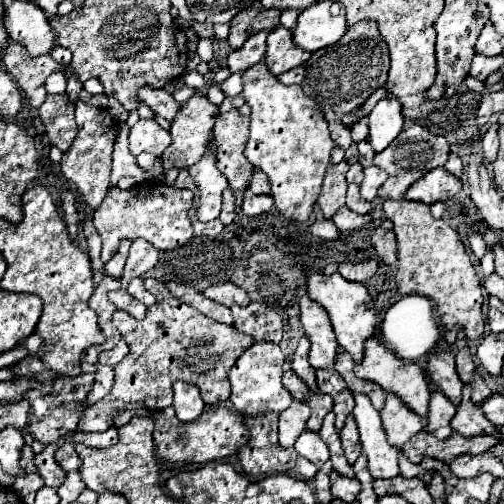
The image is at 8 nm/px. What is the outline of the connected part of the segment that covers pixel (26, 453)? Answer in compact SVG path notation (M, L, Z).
M25 445L23 447L23 453L21 453L21 459L19 459L19 465L23 465L23 469L27 471L27 473L35 473L37 471L37 467L35 467L35 463L33 463L33 449L29 447L29 445Z

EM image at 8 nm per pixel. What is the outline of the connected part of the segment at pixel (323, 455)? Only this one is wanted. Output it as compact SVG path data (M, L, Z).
M303 431L299 435L299 439L295 441L295 451L319 467L329 459L327 445L321 441L317 433L311 433L311 431Z

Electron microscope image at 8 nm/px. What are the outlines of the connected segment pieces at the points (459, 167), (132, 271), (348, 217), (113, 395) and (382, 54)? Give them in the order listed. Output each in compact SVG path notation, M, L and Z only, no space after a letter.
M451 151L451 153L449 153L449 159L447 159L447 163L445 163L445 169L451 171L455 177L461 177L461 175L463 175L463 161L461 161L461 157Z
M133 239L131 251L125 263L125 271L123 271L123 287L127 287L127 283L133 277L141 277L145 271L153 269L155 263L159 261L159 255L161 251L153 243L145 239Z
M341 207L335 215L333 215L333 223L337 225L339 231L353 231L353 229L361 229L365 223L371 221L371 215L357 215L347 207Z
M143 279L143 285L147 289L159 289L159 293L155 293L157 301L147 309L147 315L141 321L125 311L114 312L112 323L129 345L129 353L113 367L115 383L111 393L95 405L87 405L83 409L77 431L103 431L105 421L109 421L109 417L121 409L145 407L151 411L161 411L169 407L171 385L177 379L193 383L199 389L207 409L221 407L231 393L227 377L229 369L237 357L255 343L251 337L247 337L247 333L239 333L233 325L217 323L199 313L195 307L181 303L157 279Z
M359 21L347 27L347 33L339 45L331 49L319 49L313 53L305 65L305 79L301 83L303 91L321 107L325 119L339 121L343 115L361 107L365 99L385 85L389 71L389 51L387 43L381 39L375 21Z

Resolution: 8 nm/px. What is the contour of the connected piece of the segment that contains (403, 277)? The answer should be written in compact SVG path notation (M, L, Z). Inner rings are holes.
M385 201L383 213L387 219L393 221L395 225L395 235L397 235L397 289L401 295L417 293L423 297L429 297L439 313L439 319L447 329L453 325L463 327L469 339L481 339L483 329L485 329L485 319L483 319L483 291L481 291L481 281L477 277L477 271L471 263L471 257L459 237L459 233L445 221L445 219L435 219L429 211L429 205L419 203L419 201Z

